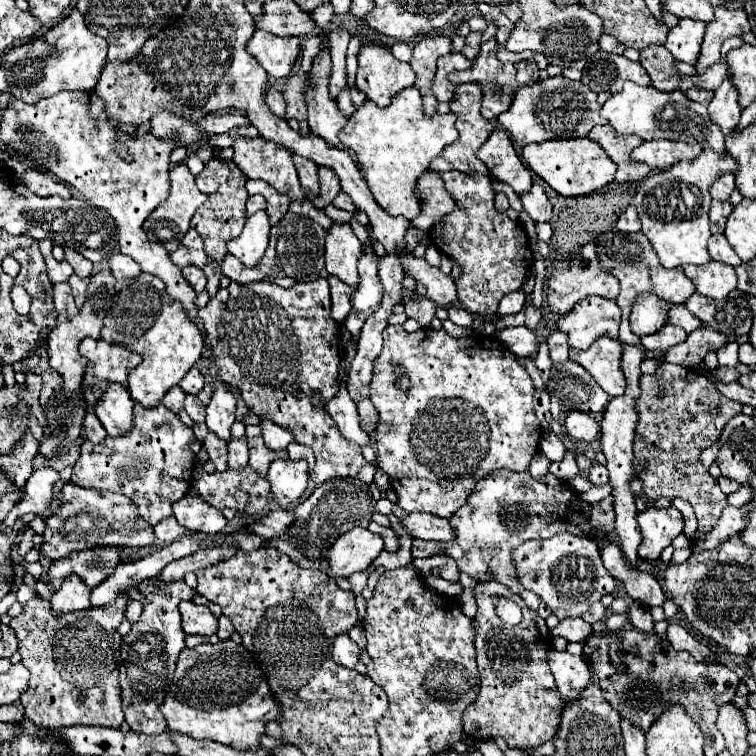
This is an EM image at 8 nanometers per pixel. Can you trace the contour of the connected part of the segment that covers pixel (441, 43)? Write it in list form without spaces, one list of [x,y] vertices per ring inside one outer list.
[[[428,36],[422,38],[414,46],[414,54],[410,60],[412,70],[416,72],[416,82],[414,86],[422,94],[422,108],[426,116],[432,116],[436,112],[438,100],[432,94],[432,78],[436,74],[436,60],[444,54],[450,52],[450,38],[446,36]]]

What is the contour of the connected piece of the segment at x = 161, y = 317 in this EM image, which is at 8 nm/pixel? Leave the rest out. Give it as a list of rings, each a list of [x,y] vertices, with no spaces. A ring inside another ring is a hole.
[[[152,274],[118,282],[118,296],[104,318],[102,338],[142,356],[142,362],[128,376],[128,392],[144,408],[158,406],[164,394],[188,374],[202,354],[200,330],[188,318],[186,308],[170,298],[164,282]]]

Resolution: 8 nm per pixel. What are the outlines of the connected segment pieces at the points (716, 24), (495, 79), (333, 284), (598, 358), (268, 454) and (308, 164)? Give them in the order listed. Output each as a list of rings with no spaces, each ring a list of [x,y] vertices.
[[[718,6],[714,10],[714,14],[716,14],[716,18],[706,28],[700,58],[694,66],[696,74],[702,74],[708,66],[712,66],[720,60],[720,46],[724,44],[726,38],[742,36],[750,30],[744,10],[724,10],[722,6]]]
[[[488,40],[482,44],[480,48],[480,54],[476,56],[476,60],[472,62],[470,70],[468,72],[452,72],[450,76],[450,82],[452,84],[464,84],[464,82],[476,82],[482,86],[482,108],[480,108],[480,114],[486,118],[486,120],[494,120],[496,116],[500,116],[504,110],[508,110],[510,102],[512,102],[512,94],[520,88],[520,86],[528,86],[532,82],[538,80],[538,66],[534,62],[500,62],[496,58],[496,40]]]
[[[330,276],[328,284],[330,284],[330,294],[332,294],[332,312],[330,314],[338,324],[342,324],[350,312],[350,298],[356,288],[344,284],[336,276]]]
[[[598,338],[588,350],[570,350],[570,360],[584,366],[608,396],[624,394],[624,374],[620,374],[622,342]]]
[[[260,436],[258,438],[250,438],[248,440],[248,448],[250,448],[250,462],[248,462],[248,466],[258,470],[258,474],[266,474],[272,460],[276,460],[276,458],[288,458],[286,450],[274,452],[274,450],[266,448],[266,444],[264,444],[264,440]]]
[[[294,154],[294,166],[298,170],[300,184],[310,188],[310,196],[308,196],[308,200],[310,200],[312,196],[316,196],[316,190],[318,190],[318,178],[316,178],[318,166],[312,160],[306,160],[306,158],[298,156],[298,154]]]

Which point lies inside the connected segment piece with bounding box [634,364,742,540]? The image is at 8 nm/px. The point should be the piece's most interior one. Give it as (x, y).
(674, 428)

